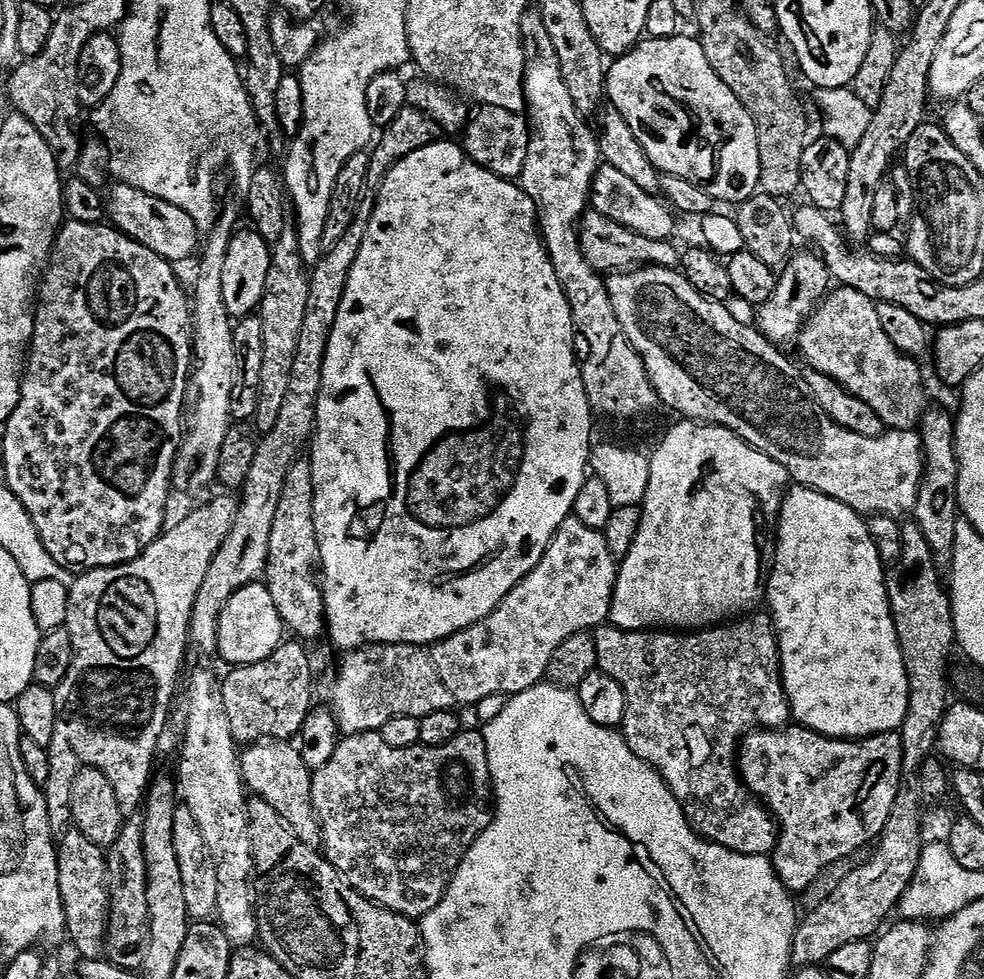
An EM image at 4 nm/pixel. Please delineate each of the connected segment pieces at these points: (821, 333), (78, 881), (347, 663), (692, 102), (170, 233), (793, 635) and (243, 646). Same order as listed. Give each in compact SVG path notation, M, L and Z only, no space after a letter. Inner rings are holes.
M843 286L829 291L817 304L798 337L800 352L811 371L829 376L854 398L866 402L882 418L885 429L906 432L915 429L924 417L924 376L896 342L882 326L876 301Z
M75 826L69 827L56 846L58 862L58 890L62 894L66 936L81 952L84 960L99 960L108 938L108 858L105 849L99 848Z
M369 644L367 648L357 648L343 659L336 672L336 689L332 692L331 707L336 717L336 727L344 736L379 732L386 722L394 718L409 716L421 720L426 714L434 714L434 710L453 707L450 690L446 690L442 678L438 678L431 655L419 644Z
M677 34L666 38L644 38L624 56L617 56L607 65L607 99L611 107L626 118L634 138L642 142L642 150L650 158L656 171L665 176L686 178L710 194L713 202L725 200L731 206L739 206L751 196L757 195L760 186L758 162L758 134L750 114L734 98L730 86L714 74L714 66L706 62L706 50L702 50L695 35Z
M116 182L113 185L113 188L109 187L106 192L106 216L115 227L125 232L134 242L154 250L154 254L173 265L180 266L183 260L190 259L192 255L193 259L197 255L202 236L194 218L190 218L186 210L178 210L178 206L170 206L170 202L154 198L128 184Z
M789 487L776 526L776 550L766 585L766 608L773 626L776 627L776 640L780 643L780 675L784 682L784 693L788 695L790 716L799 727L808 728L820 736L832 736L836 740L863 740L866 736L877 736L900 729L906 718L908 705L906 666L902 662L902 650L898 646L898 634L894 630L894 618L890 614L886 564L880 560L878 547L874 546L874 541L870 538L865 517L850 510L850 506L842 502L815 492L813 488Z
M264 582L250 586L242 586L230 602L226 602L226 610L222 610L222 618L218 622L218 656L228 663L228 666L253 664L262 662L274 654L286 640L286 627L279 617L278 609L270 596L270 590Z

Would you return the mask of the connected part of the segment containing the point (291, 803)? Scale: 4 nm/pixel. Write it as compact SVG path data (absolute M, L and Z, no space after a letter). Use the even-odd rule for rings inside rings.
M262 740L258 744L247 745L240 756L240 772L244 776L247 791L272 806L292 828L303 847L321 847L320 819L316 816L312 801L313 769L302 762L302 754L296 749L295 743Z

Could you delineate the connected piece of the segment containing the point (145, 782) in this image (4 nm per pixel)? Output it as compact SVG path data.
M224 494L228 496L216 496L213 498L209 504L204 504L201 508L196 508L193 510L189 516L184 516L176 525L165 527L164 531L161 532L160 537L153 542L146 551L144 551L141 556L134 558L128 564L120 564L116 568L96 568L93 572L86 572L75 577L72 587L68 589L69 594L69 612L68 621L66 627L70 638L72 639L72 645L74 646L74 662L70 666L70 674L66 674L66 678L62 683L56 687L56 709L58 710L58 718L56 719L57 729L64 730L64 728L69 728L72 732L80 732L80 741L76 744L76 756L80 762L87 762L91 767L102 770L106 774L106 778L110 778L110 786L114 786L114 790L118 794L118 802L120 803L120 809L125 818L132 818L141 811L142 805L148 794L148 785L152 783L154 779L154 771L152 772L152 763L156 760L156 747L160 744L160 735L164 732L164 727L168 724L168 707L172 704L172 695L176 692L176 675L180 672L180 667L184 664L184 651L189 651L190 641L188 638L188 631L190 630L190 618L192 617L192 611L194 610L194 598L198 598L198 590L202 586L202 582L206 579L206 570L210 570L210 562L214 562L214 554L218 554L218 546L222 546L222 542L226 542L226 534L230 534L230 526L234 526L234 518L236 517L236 506L238 503L237 497L232 494Z

